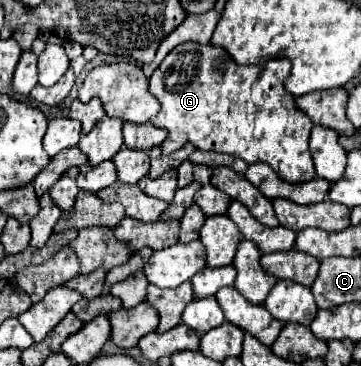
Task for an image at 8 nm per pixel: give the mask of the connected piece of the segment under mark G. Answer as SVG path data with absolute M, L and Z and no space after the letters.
M184 42L176 46L150 76L150 92L160 102L160 112L150 122L168 130L162 142L164 154L172 154L186 142L192 142L200 150L226 152L248 164L266 162L282 180L292 184L316 176L308 152L310 118L298 112L294 96L286 92L276 76L266 76L264 70L256 70L252 76L250 66L234 64L224 48L210 42Z

